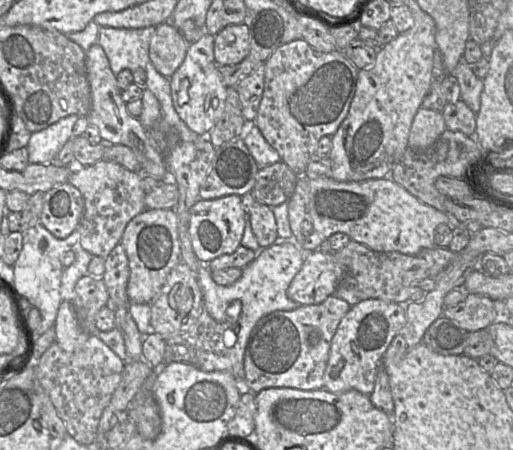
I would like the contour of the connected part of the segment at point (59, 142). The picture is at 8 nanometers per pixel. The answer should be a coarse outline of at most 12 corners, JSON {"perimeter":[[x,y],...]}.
{"perimeter":[[70,115],[32,132],[30,164],[55,161],[73,138],[79,116]]}

